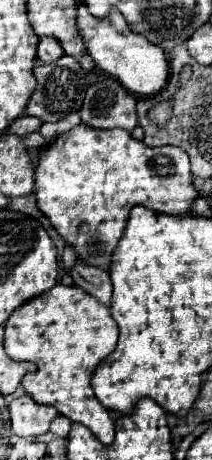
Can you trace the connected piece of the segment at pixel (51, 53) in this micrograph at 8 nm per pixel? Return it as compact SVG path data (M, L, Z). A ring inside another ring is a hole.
M43 37L39 41L39 47L37 47L37 57L39 61L43 63L53 63L55 59L59 59L63 55L63 49L61 45L53 39L53 37Z

